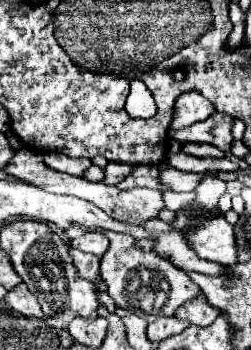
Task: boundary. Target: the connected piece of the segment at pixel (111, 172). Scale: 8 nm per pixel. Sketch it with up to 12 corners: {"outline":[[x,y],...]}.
{"outline":[[108,163],[104,183],[118,185],[132,165]]}

